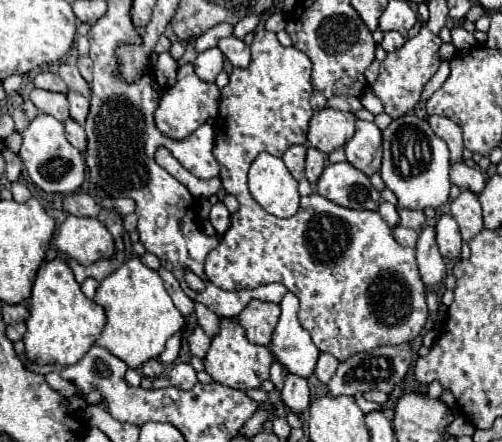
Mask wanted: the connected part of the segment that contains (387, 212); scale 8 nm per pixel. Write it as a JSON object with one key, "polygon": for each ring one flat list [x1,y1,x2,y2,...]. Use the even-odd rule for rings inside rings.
{"polygon":[[382,201,380,207,378,207,378,213,382,215,382,219,390,225,390,227,396,227,400,223,400,215,398,215,398,209,392,205,392,203,386,203]]}

